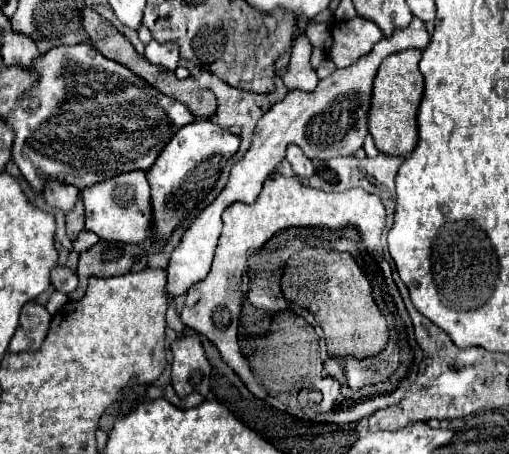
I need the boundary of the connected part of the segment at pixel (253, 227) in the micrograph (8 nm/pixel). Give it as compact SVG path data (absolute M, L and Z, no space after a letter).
M273 172L267 176L261 194L253 204L233 204L223 212L223 230L219 236L219 244L215 248L213 266L205 278L205 282L199 282L197 286L191 286L187 292L185 306L181 310L181 320L187 328L207 336L215 348L219 350L221 358L235 370L235 374L243 380L243 384L259 396L261 386L257 386L257 380L243 358L239 350L237 340L237 328L239 328L239 314L241 314L241 278L247 268L247 258L251 252L259 250L275 232L289 227L318 227L345 228L355 226L361 234L363 244L367 246L367 252L379 262L381 270L389 274L389 264L383 258L381 248L381 232L385 226L385 208L381 200L361 188L353 188L349 192L341 194L327 194L323 190L315 190L309 186L303 186L299 178L283 176L279 172Z

